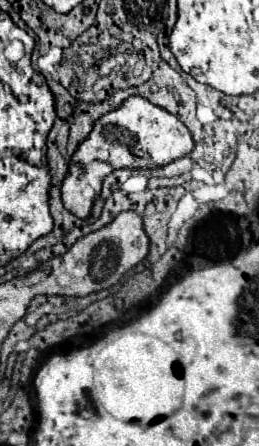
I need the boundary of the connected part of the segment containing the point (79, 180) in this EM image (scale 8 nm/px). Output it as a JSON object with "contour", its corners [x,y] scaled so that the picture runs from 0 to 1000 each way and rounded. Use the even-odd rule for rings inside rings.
{"contour":[[[510,215],[456,247],[432,247],[409,260],[394,260],[363,278],[347,305],[309,323],[301,341],[286,345],[286,359],[270,363],[270,390],[236,415],[247,466],[286,484],[332,493],[355,480],[363,448],[386,439],[394,399],[417,395],[425,386],[456,377],[494,381],[618,377],[734,345],[741,336],[749,336],[741,300],[680,260],[649,256],[633,242],[595,238],[587,229],[541,215]],[[301,368],[317,372],[309,390]]]}

